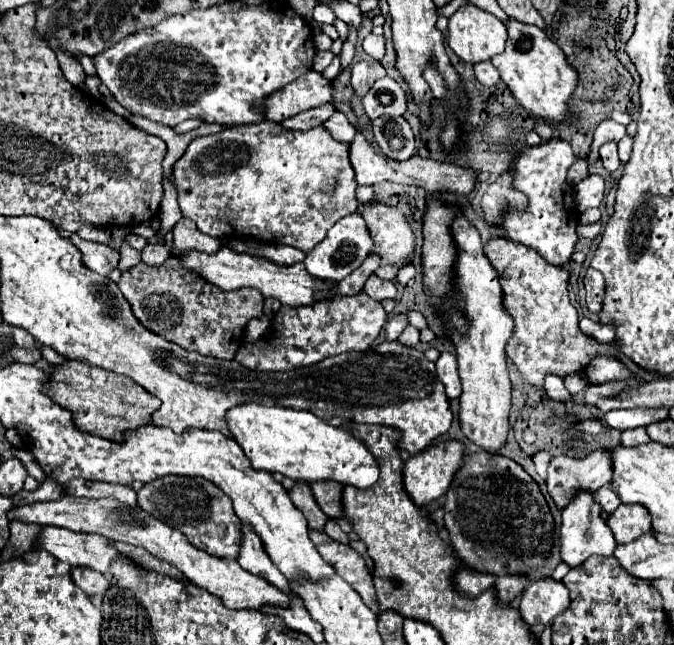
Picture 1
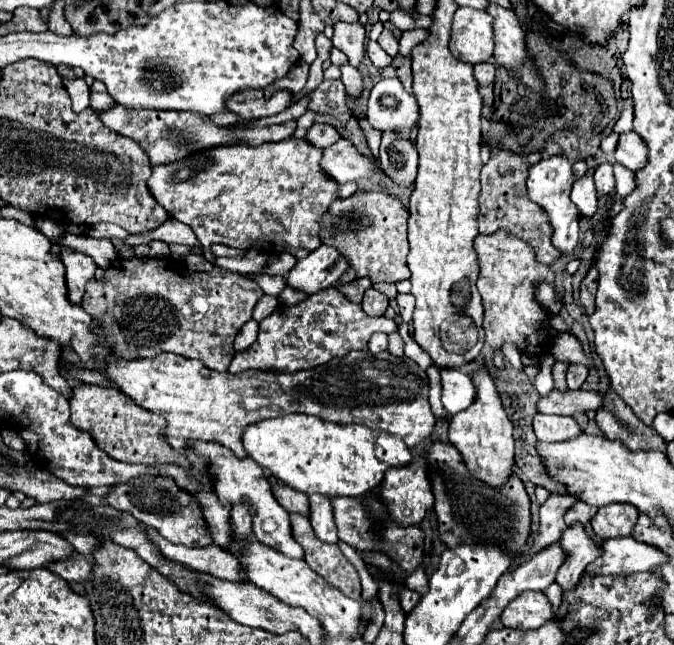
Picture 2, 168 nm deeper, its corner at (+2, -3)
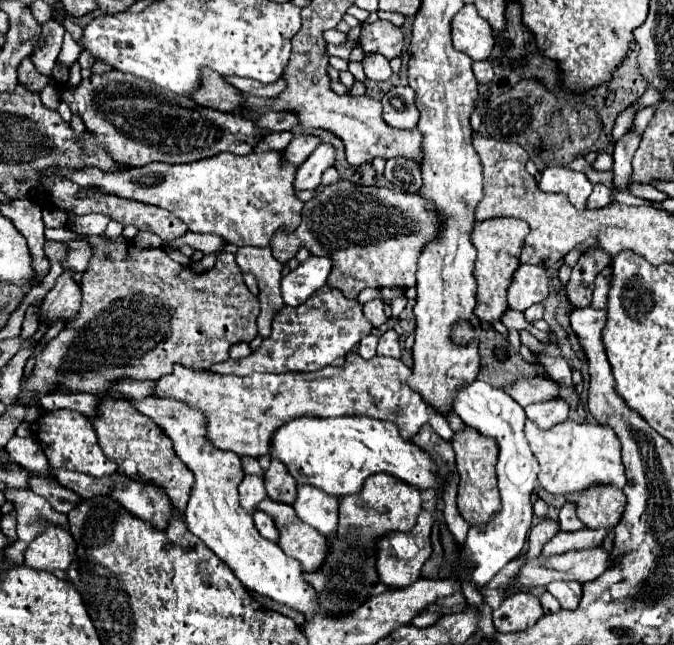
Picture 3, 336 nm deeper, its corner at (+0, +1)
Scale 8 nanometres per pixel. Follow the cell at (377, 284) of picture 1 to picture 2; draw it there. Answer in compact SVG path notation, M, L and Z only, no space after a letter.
M368 288L368 290L364 292L362 310L364 310L368 316L382 316L384 310L388 308L388 304L390 304L390 300L388 300L384 294L380 294L378 290Z

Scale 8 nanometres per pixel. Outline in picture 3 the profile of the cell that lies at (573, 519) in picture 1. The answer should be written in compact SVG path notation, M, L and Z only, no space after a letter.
M550 582L548 592L560 602L564 610L576 610L582 596L582 584L578 582Z

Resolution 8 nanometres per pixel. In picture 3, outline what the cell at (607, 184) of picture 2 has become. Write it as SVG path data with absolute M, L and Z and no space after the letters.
M596 184L594 190L592 190L592 194L590 194L590 198L588 198L588 202L586 202L586 206L588 208L604 208L610 202L612 202L610 190L606 186L602 186L602 184Z

